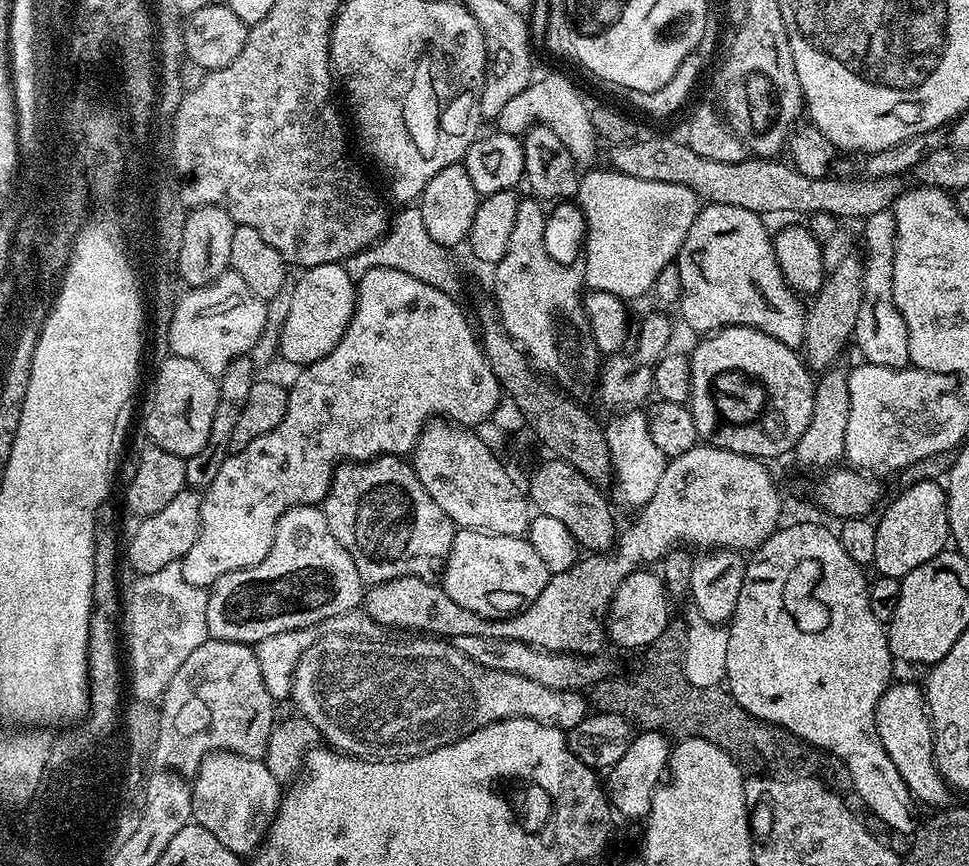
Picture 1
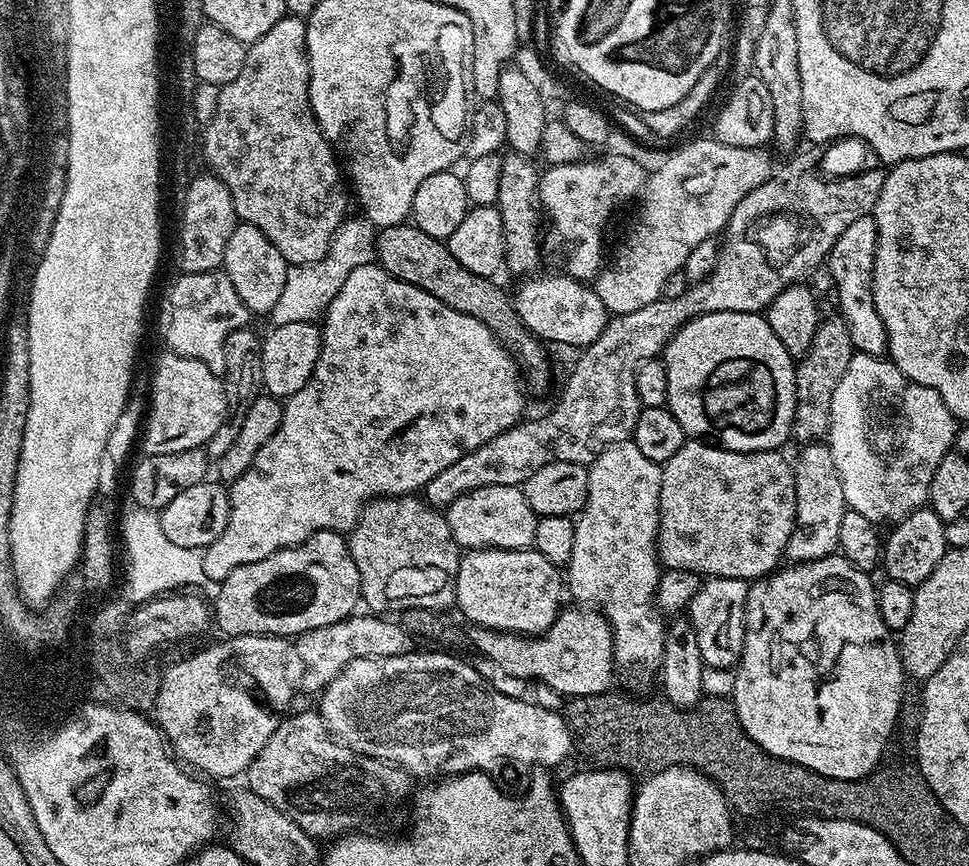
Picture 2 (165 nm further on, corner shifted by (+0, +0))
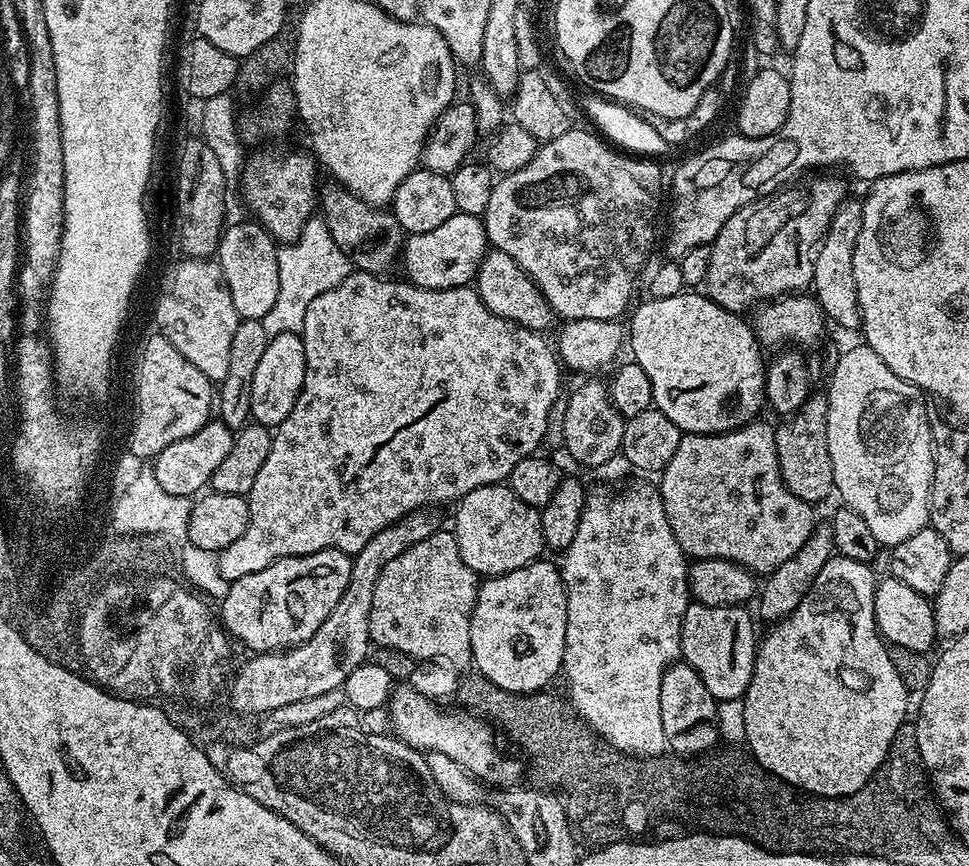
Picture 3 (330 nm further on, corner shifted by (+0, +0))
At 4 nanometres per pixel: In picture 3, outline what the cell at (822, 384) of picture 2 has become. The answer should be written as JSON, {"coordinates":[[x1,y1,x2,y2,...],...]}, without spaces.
{"coordinates":[[816,390,794,415,781,419,775,425,776,453,778,454,778,466,782,478,786,482,788,492,792,496,802,498,808,504,819,505,819,500,824,500,828,495,833,495,832,463,830,462,830,446,828,445,828,398,823,391]]}

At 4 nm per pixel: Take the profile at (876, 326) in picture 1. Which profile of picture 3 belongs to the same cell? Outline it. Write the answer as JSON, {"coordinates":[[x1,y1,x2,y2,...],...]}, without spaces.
{"coordinates":[[845,203,837,208,836,215,832,217,832,222,828,226,828,231,824,234,824,239,819,241,818,247,815,249,814,255,814,278,812,279,810,288,815,293,816,301,820,304,825,317,829,321,832,320,840,328,856,328,861,327,860,307,858,306,858,286,854,282,854,246,858,242,858,234,862,230,862,208,859,203]]}

